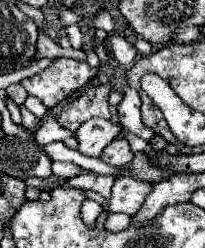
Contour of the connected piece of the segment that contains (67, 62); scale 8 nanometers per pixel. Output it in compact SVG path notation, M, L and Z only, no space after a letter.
M58 57L42 73L24 79L22 85L29 96L38 97L44 105L47 107L52 105L53 108L76 89L84 87L94 75L96 69L88 67L88 63L84 61Z

